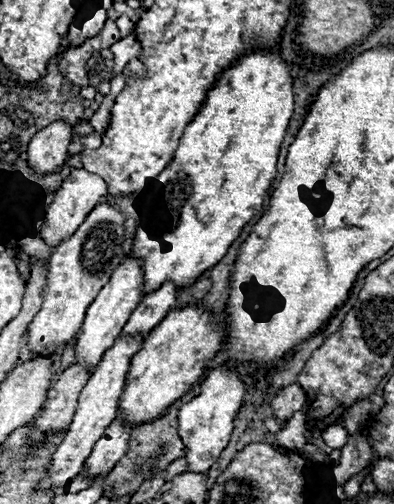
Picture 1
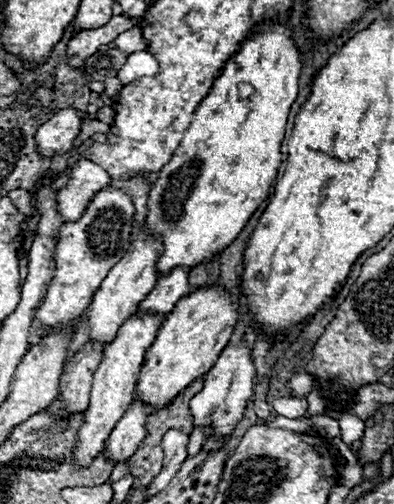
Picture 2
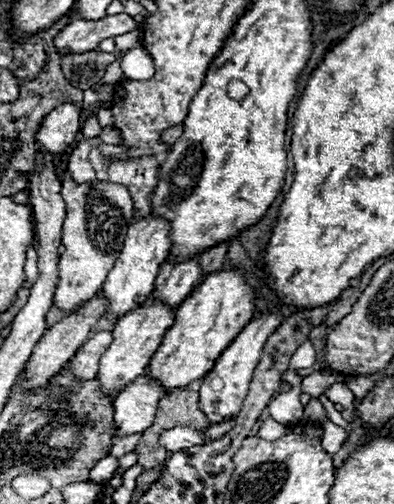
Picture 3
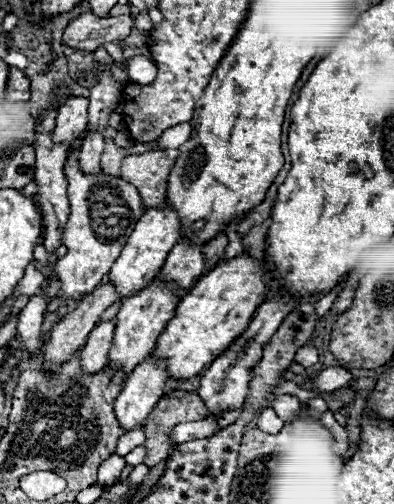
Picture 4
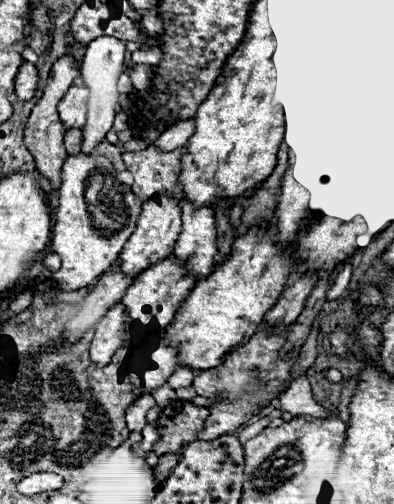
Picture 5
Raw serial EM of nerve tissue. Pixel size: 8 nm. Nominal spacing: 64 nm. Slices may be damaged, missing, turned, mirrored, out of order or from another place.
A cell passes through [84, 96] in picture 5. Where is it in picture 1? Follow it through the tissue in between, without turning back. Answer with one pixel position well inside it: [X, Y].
[49, 151]

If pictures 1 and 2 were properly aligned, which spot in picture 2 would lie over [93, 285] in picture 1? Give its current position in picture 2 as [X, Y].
[98, 276]

